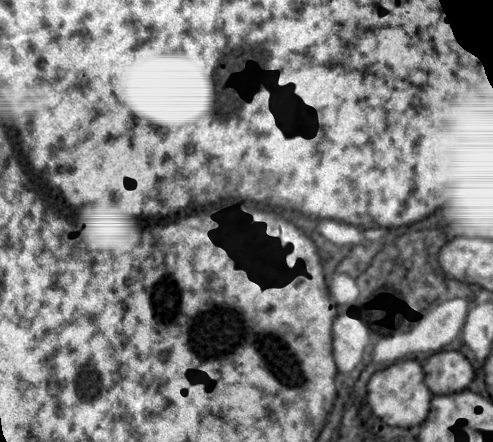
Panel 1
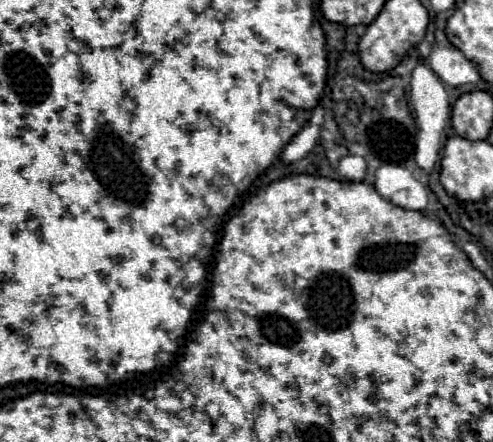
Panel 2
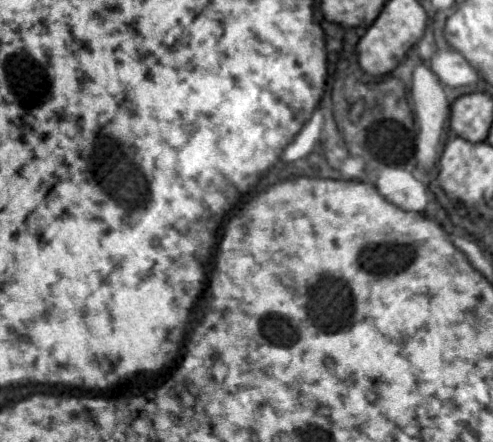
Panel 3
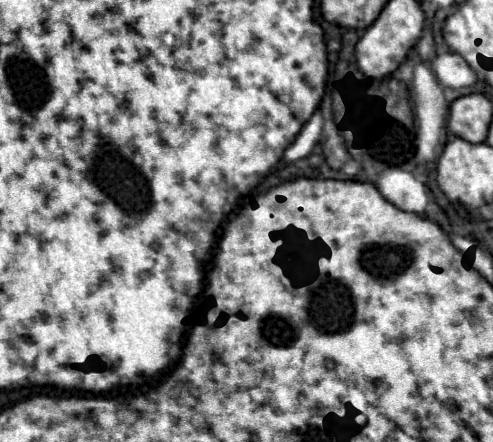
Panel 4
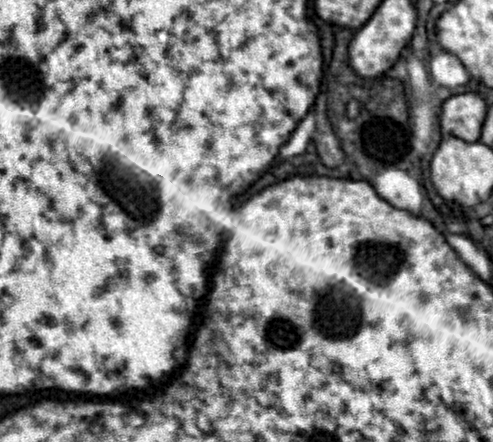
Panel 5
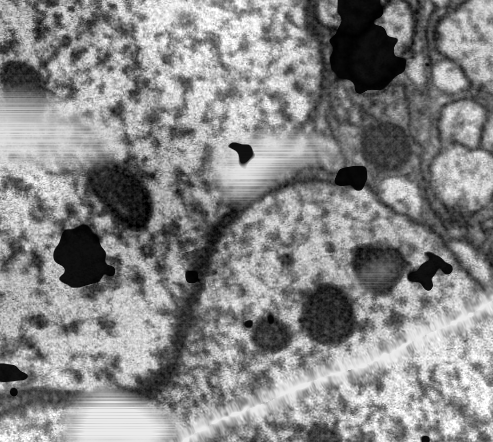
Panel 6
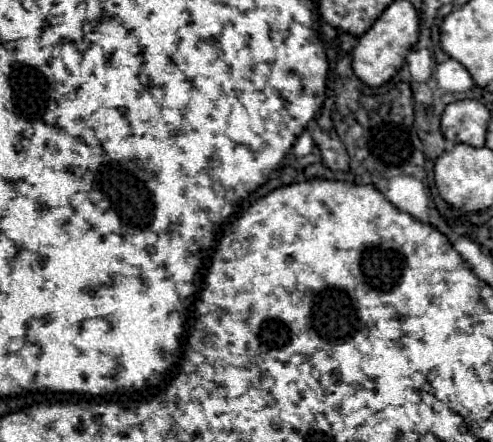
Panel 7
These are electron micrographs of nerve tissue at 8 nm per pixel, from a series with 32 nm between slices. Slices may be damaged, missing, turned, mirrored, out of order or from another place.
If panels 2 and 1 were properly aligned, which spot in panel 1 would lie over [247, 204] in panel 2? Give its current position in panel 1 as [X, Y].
[262, 214]

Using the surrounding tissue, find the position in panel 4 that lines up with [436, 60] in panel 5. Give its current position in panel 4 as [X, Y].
[442, 63]

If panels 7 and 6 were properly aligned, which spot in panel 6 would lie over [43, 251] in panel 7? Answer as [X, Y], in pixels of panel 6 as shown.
[38, 253]

